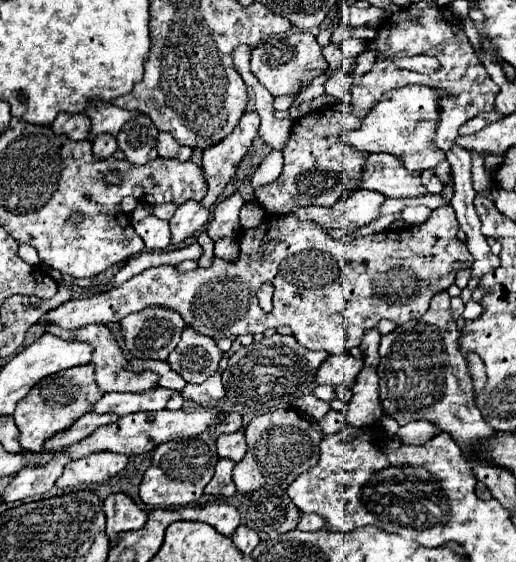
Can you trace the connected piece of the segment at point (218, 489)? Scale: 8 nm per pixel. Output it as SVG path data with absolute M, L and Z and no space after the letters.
M218 460L216 464L216 474L204 488L204 494L214 494L214 496L224 496L230 498L236 494L236 486L232 484L232 470L234 464L228 460Z

